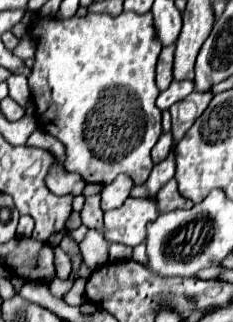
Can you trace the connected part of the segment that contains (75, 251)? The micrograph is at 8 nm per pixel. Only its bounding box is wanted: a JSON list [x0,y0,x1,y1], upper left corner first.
[59,230,82,279]

